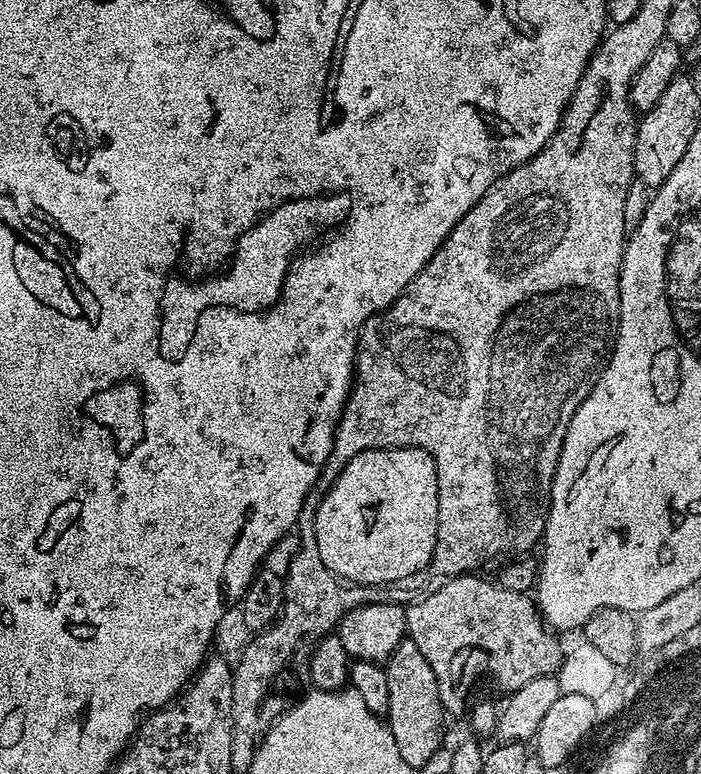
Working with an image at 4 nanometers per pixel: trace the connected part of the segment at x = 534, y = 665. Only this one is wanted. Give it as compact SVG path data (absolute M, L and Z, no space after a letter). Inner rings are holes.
M465 574L445 579L441 588L436 588L425 600L408 604L404 609L407 639L418 646L418 650L430 662L434 678L438 682L438 698L442 698L445 713L460 712L467 709L468 695L476 684L476 679L484 672L484 664L492 675L492 680L504 691L511 694L518 691L526 682L534 678L559 673L560 663L566 655L566 648L560 645L555 631L549 628L533 597L527 592L504 588L500 583L483 580L480 574Z

